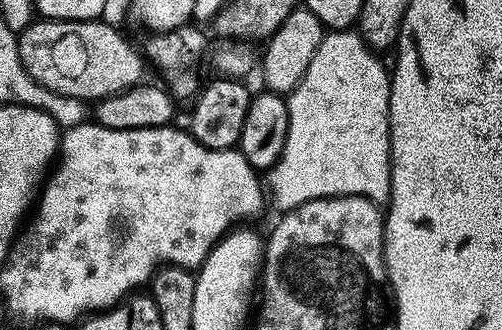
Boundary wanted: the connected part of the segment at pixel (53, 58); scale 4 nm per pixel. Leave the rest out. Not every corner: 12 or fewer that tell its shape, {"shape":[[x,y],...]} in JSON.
{"shape":[[35,19],[17,39],[31,79],[96,103],[146,80],[105,19]]}

